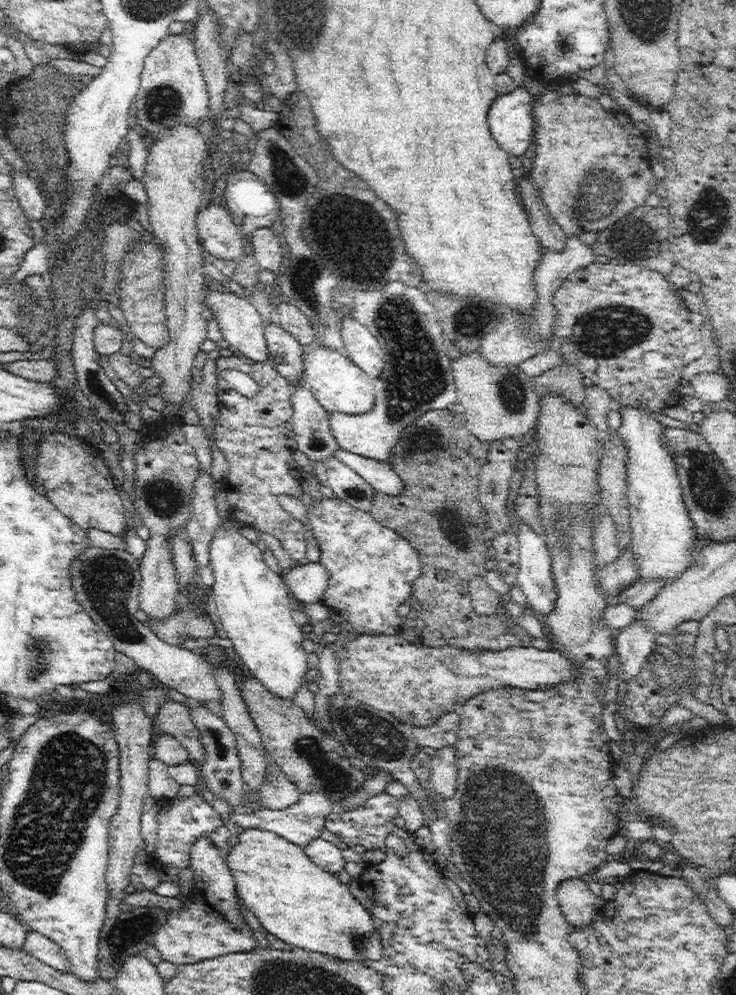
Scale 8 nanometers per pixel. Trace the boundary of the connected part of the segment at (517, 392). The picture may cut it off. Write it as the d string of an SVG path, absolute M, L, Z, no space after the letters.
M478 348L474 352L463 352L451 360L451 371L459 396L458 401L465 408L467 427L477 439L492 444L495 440L506 437L523 437L534 431L540 412L540 396L536 393L532 378L528 377L518 365L493 365L483 355L482 348Z

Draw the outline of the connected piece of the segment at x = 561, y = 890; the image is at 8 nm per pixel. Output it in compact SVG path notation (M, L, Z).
M579 878L563 880L556 890L565 919L576 927L587 927L599 916L599 898Z

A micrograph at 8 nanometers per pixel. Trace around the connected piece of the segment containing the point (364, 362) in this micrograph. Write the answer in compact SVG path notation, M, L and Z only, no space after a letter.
M350 316L340 319L340 336L344 341L346 354L372 380L384 370L384 353L378 339L357 320Z

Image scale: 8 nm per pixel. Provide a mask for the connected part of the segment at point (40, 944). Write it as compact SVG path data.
M28 932L22 950L53 970L62 973L71 972L72 964L66 952L58 944L38 932Z

